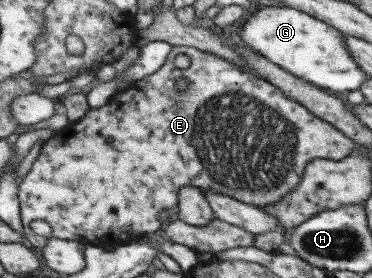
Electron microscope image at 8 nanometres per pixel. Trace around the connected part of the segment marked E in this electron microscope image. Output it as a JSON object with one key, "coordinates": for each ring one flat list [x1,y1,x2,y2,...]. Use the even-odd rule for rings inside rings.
{"coordinates":[[194,46,172,47,167,62,155,74,137,81,130,88,118,91,105,106,93,108,78,121,69,122,65,128,56,132,53,137,44,143,39,156,20,182,19,196,25,236,34,247,39,248,45,248,51,238,70,239,103,248,121,247,127,243,139,241,149,233,157,232,163,226,163,221,159,220,159,212,163,212,163,210,176,211,179,204,179,191,183,186,196,186,201,190,213,189,261,208,281,201,283,197,289,194,291,189,297,188,298,182,302,180,302,173,305,172,306,162,311,159,339,160,354,154,354,148,356,148,354,142,347,138,342,131,325,119,311,114,311,111,307,110,306,107,287,98,287,95,274,83,252,73,249,69,244,69,242,66,221,58,219,55,199,50],[177,54,189,56,191,65,186,69,177,68,175,66],[179,78,188,80,188,87,184,91,175,88],[109,137,113,140,111,143,107,143],[33,220,44,220,51,226,51,235,48,239,35,234,31,230,29,226,31,226]]}

